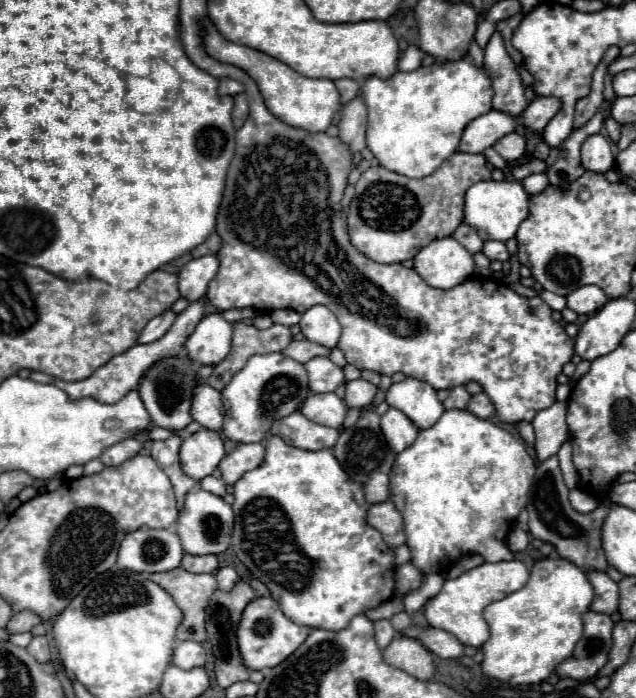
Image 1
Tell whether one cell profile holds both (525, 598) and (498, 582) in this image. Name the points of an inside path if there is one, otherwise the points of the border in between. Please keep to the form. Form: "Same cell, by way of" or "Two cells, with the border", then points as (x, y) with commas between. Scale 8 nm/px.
Two cells, with the border (487, 622), (483, 616), (484, 609), (489, 604), (502, 600), (505, 596), (509, 596), (509, 594), (525, 586), (530, 578), (530, 566)

